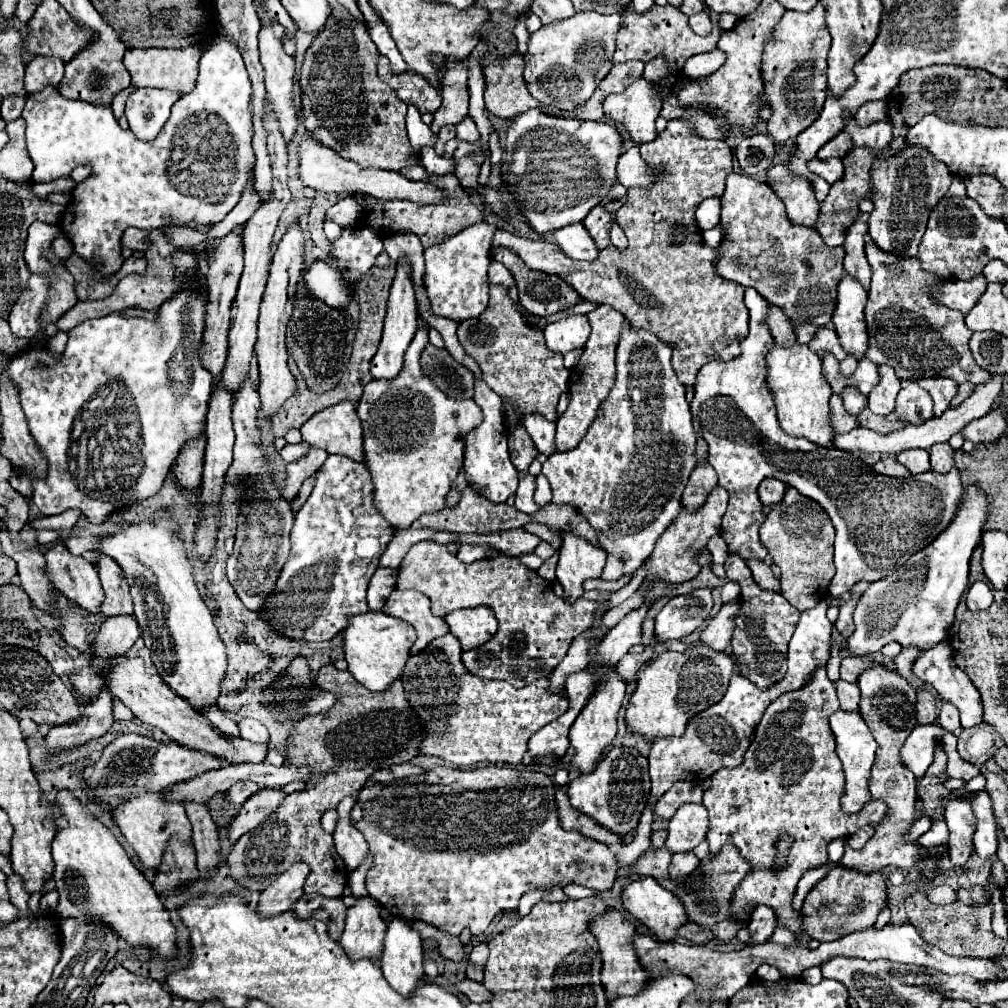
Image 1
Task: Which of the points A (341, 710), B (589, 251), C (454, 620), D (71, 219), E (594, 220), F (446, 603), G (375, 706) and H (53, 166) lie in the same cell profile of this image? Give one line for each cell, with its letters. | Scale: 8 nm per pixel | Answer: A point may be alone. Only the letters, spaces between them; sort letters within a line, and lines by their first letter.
A G
B
C
D H
E
F

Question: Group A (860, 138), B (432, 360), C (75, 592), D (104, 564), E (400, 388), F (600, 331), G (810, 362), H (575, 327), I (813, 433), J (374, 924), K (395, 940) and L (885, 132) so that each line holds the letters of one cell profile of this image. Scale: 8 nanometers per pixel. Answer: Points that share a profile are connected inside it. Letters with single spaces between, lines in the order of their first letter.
A L
B
C
D
E
F
G I
H
J
K

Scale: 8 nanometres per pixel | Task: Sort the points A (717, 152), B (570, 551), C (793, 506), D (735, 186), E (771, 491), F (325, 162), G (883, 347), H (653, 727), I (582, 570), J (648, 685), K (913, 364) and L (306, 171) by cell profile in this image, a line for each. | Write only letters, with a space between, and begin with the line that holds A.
A
B I
C
D
E
F L
G K
H J

